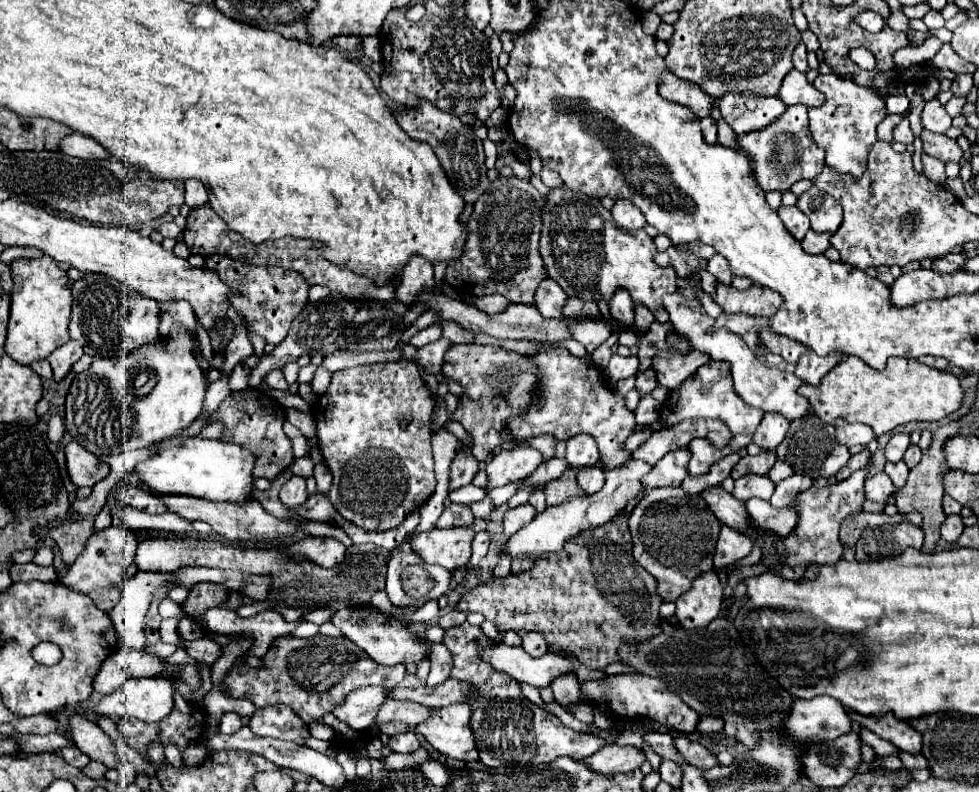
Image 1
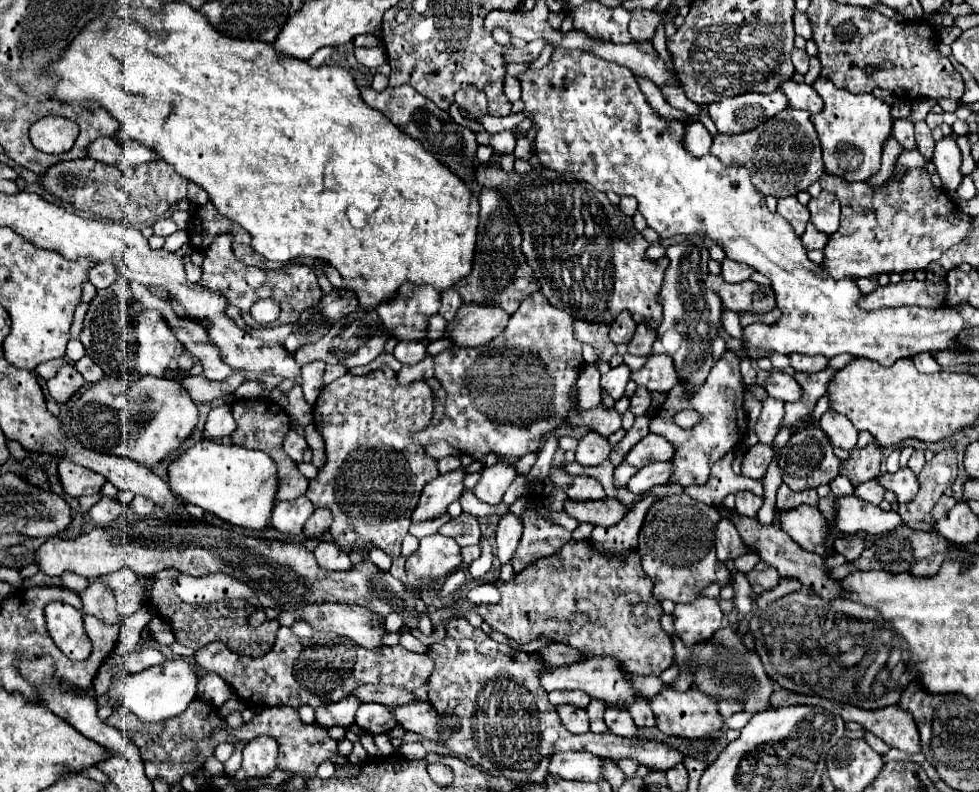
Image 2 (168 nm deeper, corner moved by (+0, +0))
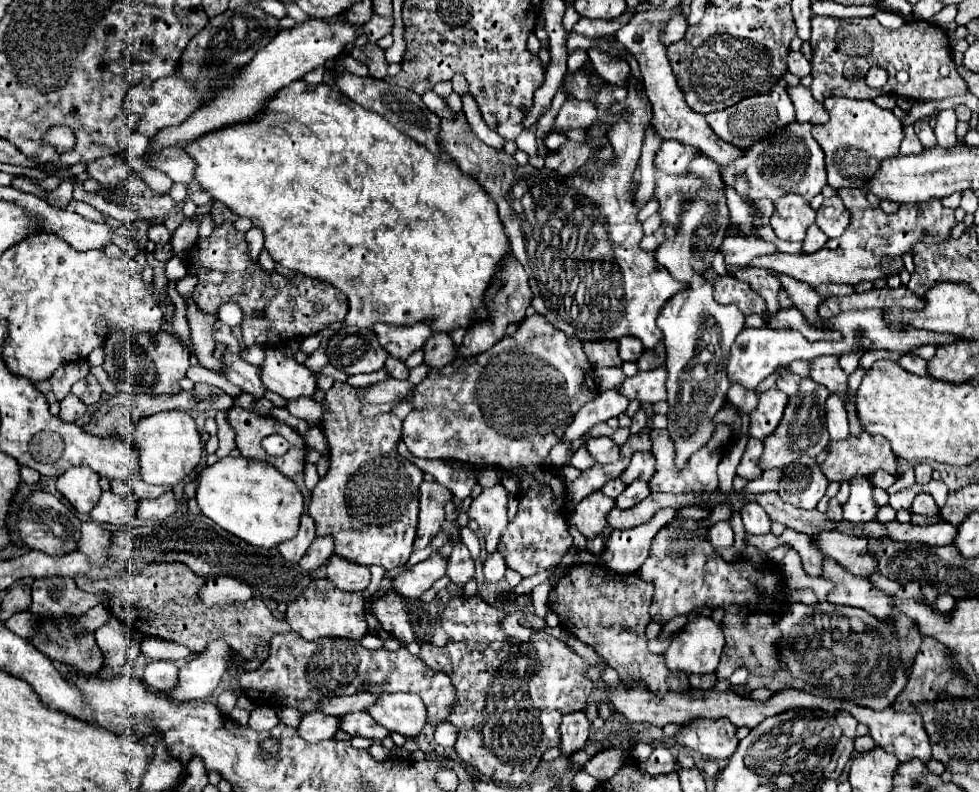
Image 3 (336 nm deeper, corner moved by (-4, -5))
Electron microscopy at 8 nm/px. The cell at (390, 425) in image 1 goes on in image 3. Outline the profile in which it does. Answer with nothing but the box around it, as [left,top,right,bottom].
[308,382,422,570]

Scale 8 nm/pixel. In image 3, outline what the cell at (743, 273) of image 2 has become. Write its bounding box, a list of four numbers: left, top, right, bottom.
[734,268,780,316]

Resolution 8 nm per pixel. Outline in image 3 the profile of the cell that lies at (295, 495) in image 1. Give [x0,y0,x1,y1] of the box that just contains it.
[278,514,316,562]

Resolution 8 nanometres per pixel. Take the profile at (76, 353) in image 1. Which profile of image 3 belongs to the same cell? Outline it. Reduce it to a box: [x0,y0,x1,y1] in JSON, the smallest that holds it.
[60,396,86,424]

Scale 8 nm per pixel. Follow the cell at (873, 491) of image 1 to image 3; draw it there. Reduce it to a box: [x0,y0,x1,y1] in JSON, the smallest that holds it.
[844,476,878,522]

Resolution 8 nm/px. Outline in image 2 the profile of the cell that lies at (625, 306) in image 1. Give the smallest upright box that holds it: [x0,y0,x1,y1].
[610,311,636,343]

